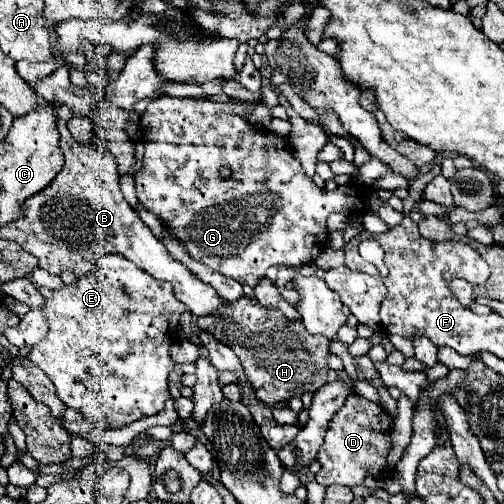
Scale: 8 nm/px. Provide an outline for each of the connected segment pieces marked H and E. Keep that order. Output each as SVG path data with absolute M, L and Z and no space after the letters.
M242 295L240 299L226 303L220 311L198 317L198 327L238 355L244 375L252 383L258 399L268 405L286 403L294 395L304 395L308 391L314 393L328 381L328 339L324 335L310 335L302 321L290 321L280 311L260 307L256 299Z
M108 253L108 255L102 255L98 257L96 265L86 273L86 275L80 275L76 279L76 283L72 285L64 285L62 289L58 291L52 291L52 289L46 289L46 287L40 287L40 293L44 295L46 303L42 307L44 311L44 317L48 319L48 335L32 349L32 353L28 355L28 359L38 365L48 377L50 381L54 383L56 387L56 395L60 397L60 401L74 409L74 411L80 411L82 417L86 421L90 421L98 431L110 431L110 429L120 429L120 427L126 427L142 417L148 417L148 415L154 415L158 413L162 407L164 407L164 401L170 397L170 391L168 391L168 375L170 371L174 369L174 361L170 357L170 347L176 339L176 331L178 331L178 319L182 315L182 311L186 309L184 303L180 303L172 291L172 285L170 283L164 283L164 281L158 281L154 279L152 275L148 275L144 269L136 267L132 261L128 261L124 255L118 255L118 253Z

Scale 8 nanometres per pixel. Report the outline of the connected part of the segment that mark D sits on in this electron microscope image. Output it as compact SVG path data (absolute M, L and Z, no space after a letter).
M350 393L344 407L332 417L332 423L328 425L326 439L317 455L321 468L316 473L316 481L324 487L334 483L354 487L362 485L366 475L386 477L384 473L390 469L388 455L392 449L392 423L394 419L378 403Z

